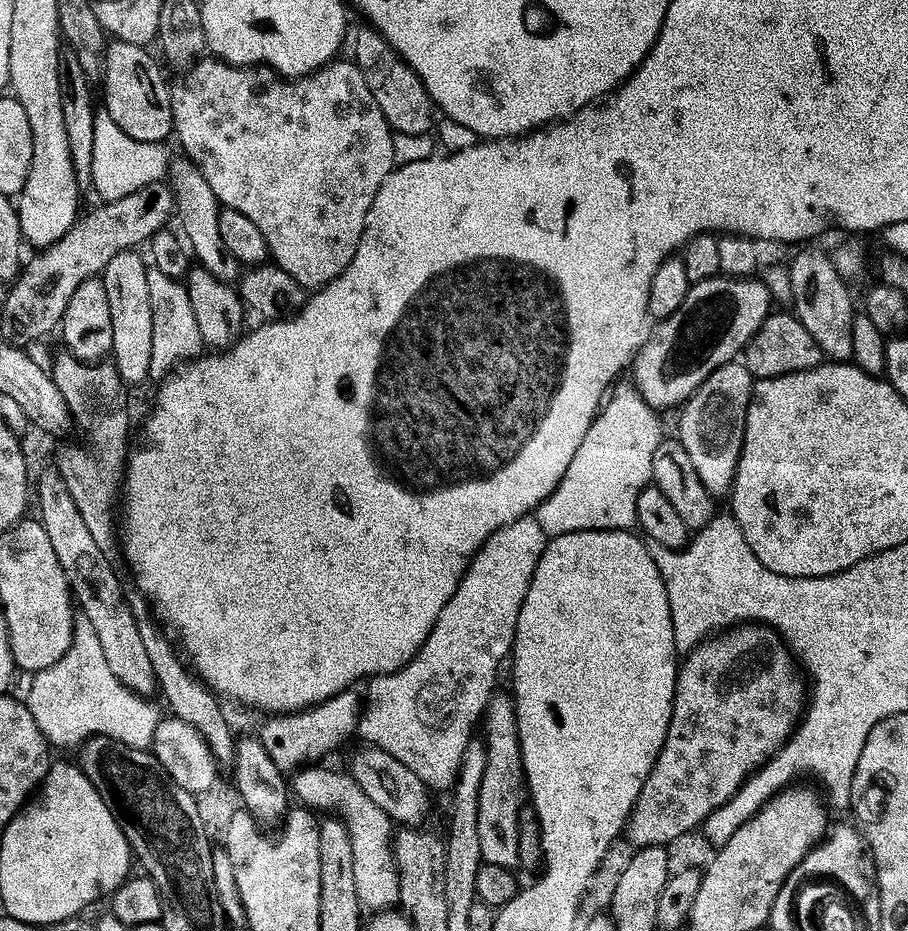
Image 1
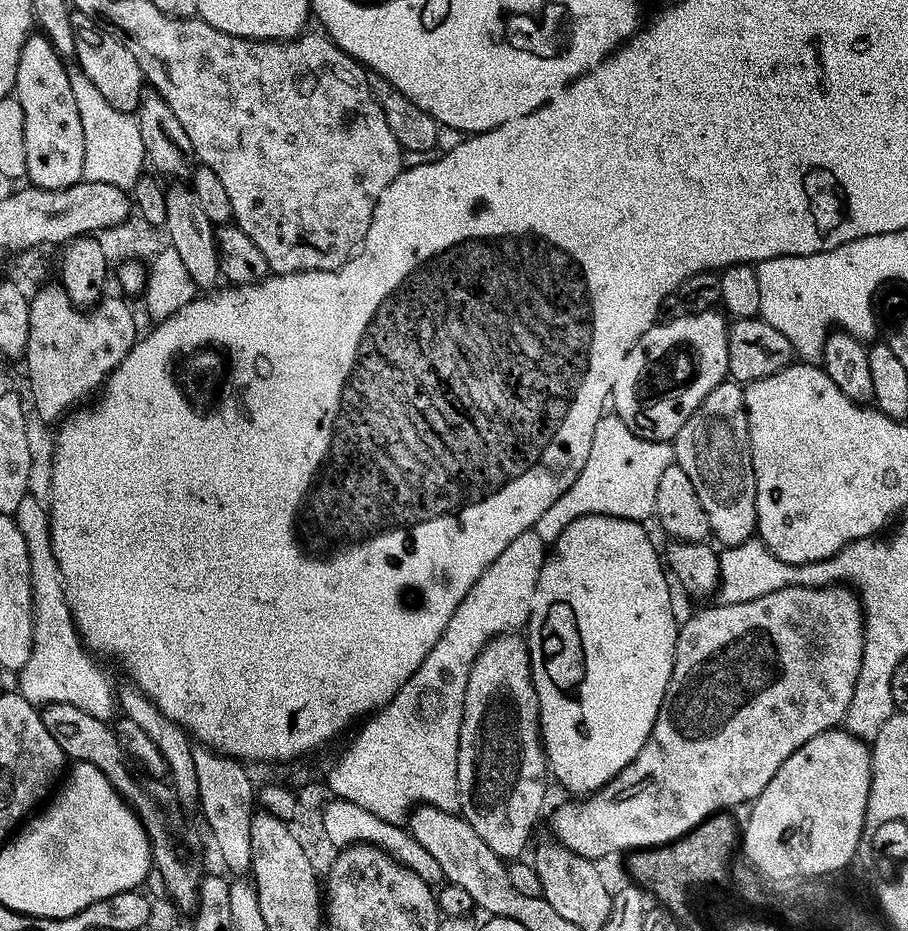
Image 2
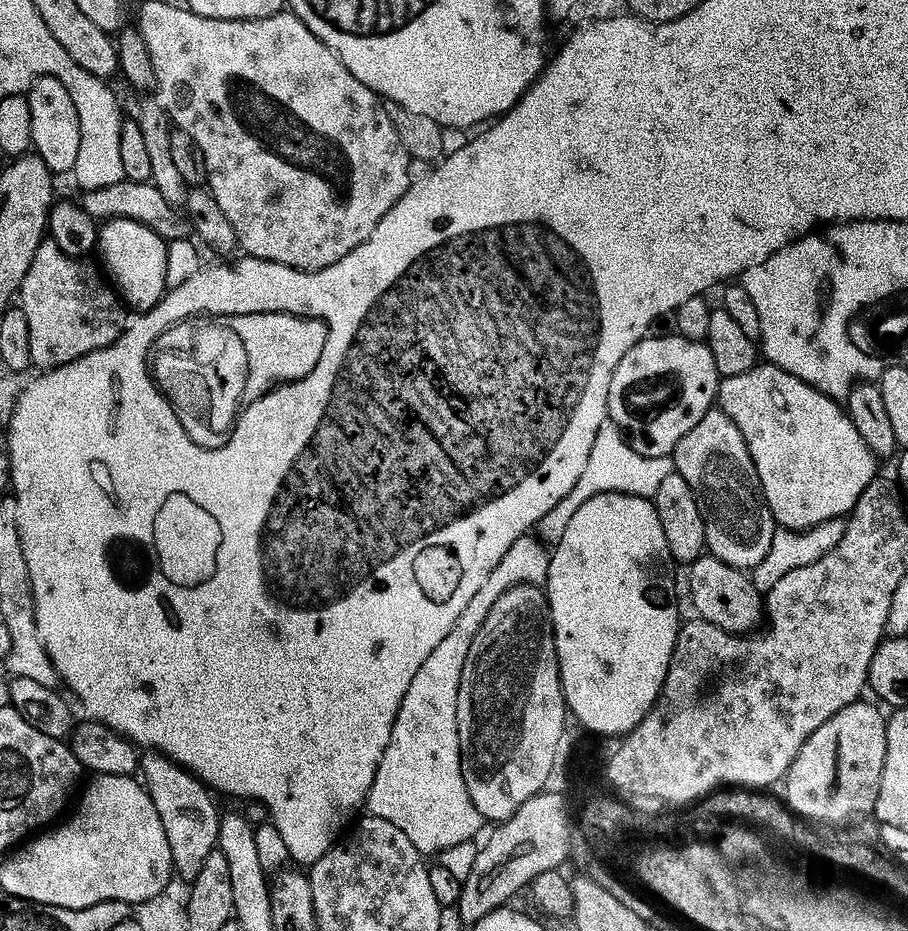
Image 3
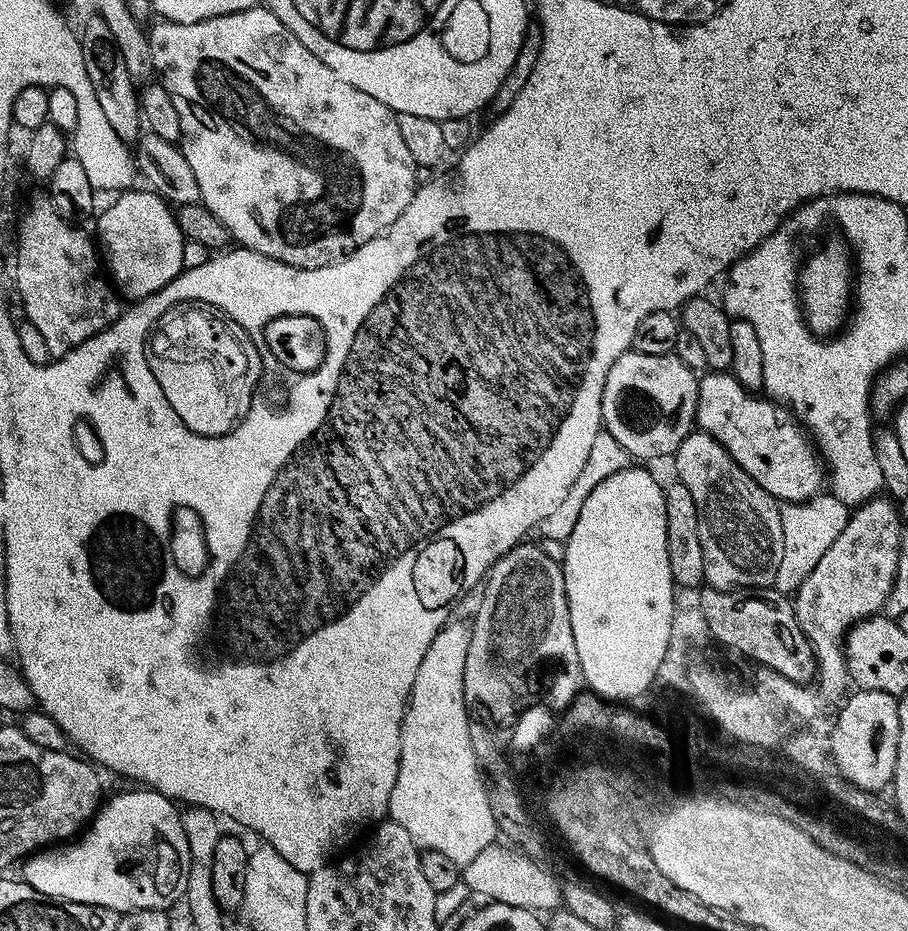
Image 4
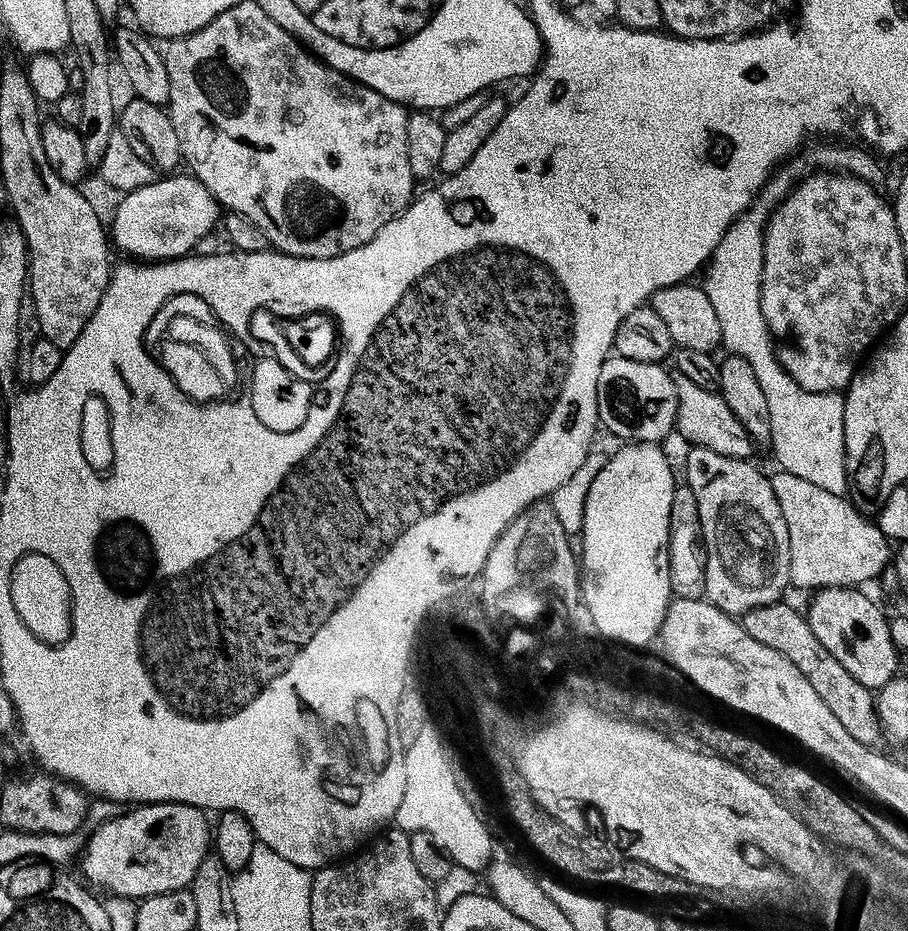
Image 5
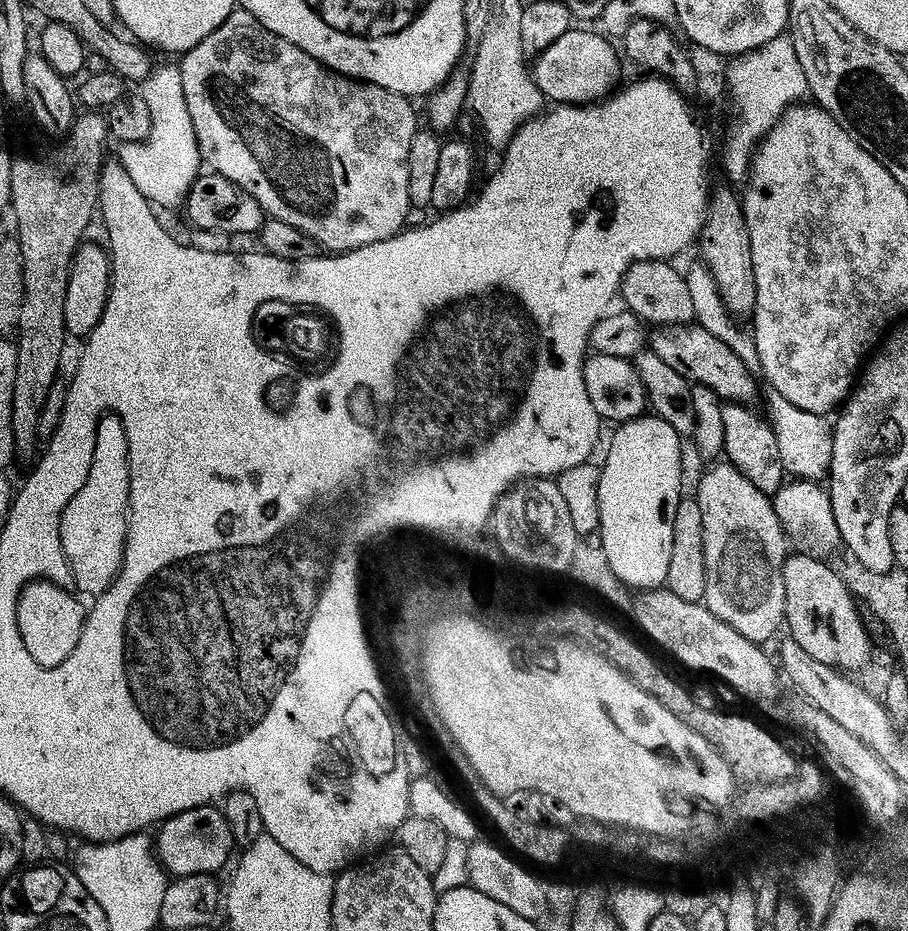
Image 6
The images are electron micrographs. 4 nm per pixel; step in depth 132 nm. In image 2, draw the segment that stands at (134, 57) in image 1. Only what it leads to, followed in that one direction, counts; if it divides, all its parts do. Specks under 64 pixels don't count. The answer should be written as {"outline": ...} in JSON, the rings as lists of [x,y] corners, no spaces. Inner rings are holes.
{"outline":[[[73,11],[72,26],[76,43],[75,63],[78,65],[79,71],[84,72],[86,78],[90,78],[90,82],[94,82],[94,86],[98,86],[102,98],[106,98],[106,102],[110,102],[110,106],[114,106],[114,110],[129,114],[135,113],[136,107],[140,105],[141,95],[145,91],[146,81],[138,62],[134,62],[134,54],[130,54],[130,50],[126,50],[124,41],[120,37],[112,35],[108,29],[95,24],[89,16],[84,16],[81,12]]]}

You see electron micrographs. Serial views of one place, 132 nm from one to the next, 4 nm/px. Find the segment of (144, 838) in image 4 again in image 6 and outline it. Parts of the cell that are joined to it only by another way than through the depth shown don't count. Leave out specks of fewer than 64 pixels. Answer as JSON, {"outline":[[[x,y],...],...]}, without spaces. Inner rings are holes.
{"outline":[[[199,804],[197,808],[179,812],[163,821],[158,831],[160,833],[154,836],[156,858],[160,867],[172,878],[219,873],[219,868],[227,862],[228,855],[234,849],[230,826],[219,807],[212,804]]]}

